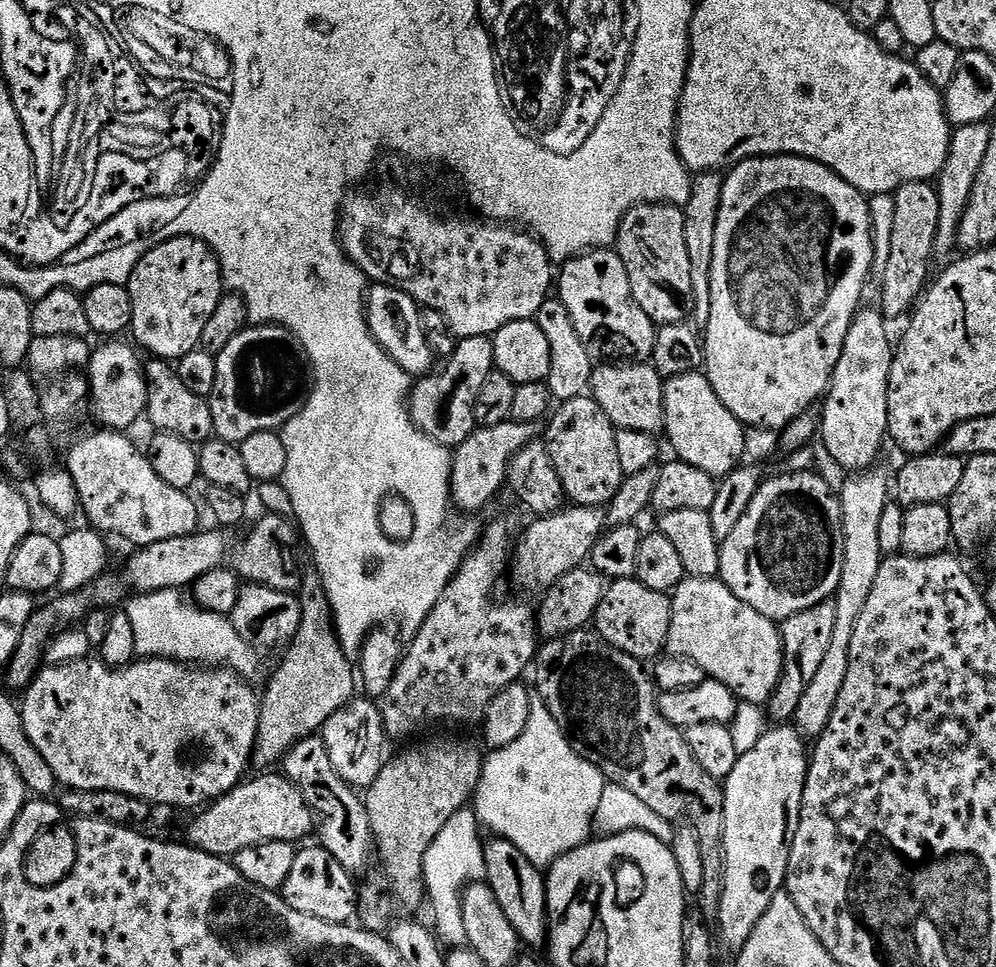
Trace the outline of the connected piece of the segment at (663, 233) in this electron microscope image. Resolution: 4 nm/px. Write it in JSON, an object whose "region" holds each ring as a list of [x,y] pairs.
{"region":[[[638,204],[622,218],[614,251],[620,255],[638,306],[657,326],[685,323],[696,311],[683,207]]]}

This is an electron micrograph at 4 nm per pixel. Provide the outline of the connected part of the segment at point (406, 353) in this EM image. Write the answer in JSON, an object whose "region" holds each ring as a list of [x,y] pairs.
{"region":[[[373,283],[366,293],[366,311],[370,334],[378,342],[378,346],[382,346],[382,350],[386,350],[386,354],[390,354],[390,358],[394,358],[394,362],[398,362],[398,366],[406,370],[408,376],[419,378],[437,371],[436,352],[424,329],[425,313],[413,296],[388,284]]]}

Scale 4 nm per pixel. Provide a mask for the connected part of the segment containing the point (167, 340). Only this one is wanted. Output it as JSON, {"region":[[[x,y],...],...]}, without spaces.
{"region":[[[172,236],[149,247],[148,253],[141,258],[132,272],[126,287],[130,302],[134,306],[130,332],[131,335],[136,335],[135,343],[145,353],[152,352],[148,354],[169,362],[179,362],[186,354],[199,349],[202,329],[206,327],[210,314],[214,314],[214,306],[218,306],[225,291],[220,275],[220,262],[213,254],[212,247],[206,242],[195,240],[193,236]]]}

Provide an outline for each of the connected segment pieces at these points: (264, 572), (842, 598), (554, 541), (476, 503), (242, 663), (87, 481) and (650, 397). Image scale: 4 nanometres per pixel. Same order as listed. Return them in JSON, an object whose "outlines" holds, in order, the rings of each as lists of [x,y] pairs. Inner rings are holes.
{"outlines":[[[[271,514],[262,516],[261,520],[253,526],[252,533],[237,548],[235,545],[231,549],[230,567],[241,581],[270,586],[274,590],[283,592],[299,593],[305,580],[304,568],[300,565],[301,545],[298,543],[297,529],[291,519]]],[[[865,470],[853,475],[845,482],[844,489],[838,492],[844,519],[842,582],[838,582],[834,597],[838,618],[834,618],[834,635],[830,638],[826,658],[822,658],[822,666],[818,674],[814,674],[814,682],[806,686],[806,694],[802,694],[802,702],[798,702],[794,717],[795,727],[809,737],[812,735],[812,738],[819,738],[824,733],[824,727],[830,722],[830,714],[834,714],[838,694],[842,694],[842,682],[846,682],[846,666],[850,666],[850,638],[854,638],[858,614],[862,614],[862,606],[866,606],[866,598],[870,598],[874,590],[874,578],[878,578],[880,563],[885,560],[882,546],[878,546],[878,525],[882,519],[882,510],[886,510],[890,503],[890,476],[876,471]]],[[[581,504],[575,506],[565,506],[560,511],[542,516],[531,521],[533,524],[524,532],[524,537],[519,537],[514,548],[514,555],[510,560],[510,576],[516,579],[516,584],[520,588],[525,588],[528,592],[539,593],[552,587],[562,574],[570,574],[570,570],[585,567],[589,563],[594,546],[599,542],[602,533],[608,528],[608,513],[603,507],[587,508]]],[[[510,419],[502,426],[477,428],[452,452],[452,502],[464,512],[478,512],[486,507],[508,482],[508,467],[527,444],[537,439],[537,425]]],[[[171,588],[136,594],[127,601],[126,611],[134,626],[137,653],[144,658],[195,662],[200,666],[227,666],[241,674],[248,674],[254,652],[236,633],[231,619],[205,612],[190,600],[188,604],[184,595],[183,591]]],[[[96,430],[89,436],[84,436],[68,452],[68,464],[66,471],[72,475],[72,481],[76,487],[76,493],[80,499],[82,516],[89,520],[87,522],[93,529],[101,534],[113,532],[124,540],[136,544],[132,546],[143,546],[154,542],[166,542],[166,538],[182,538],[190,536],[197,531],[200,520],[200,512],[196,504],[191,500],[189,493],[183,488],[166,486],[162,478],[154,470],[152,461],[148,459],[143,451],[140,452],[127,439],[123,432],[111,430]]],[[[651,363],[606,364],[592,369],[592,399],[606,410],[606,418],[617,429],[638,430],[660,434],[664,432],[664,380],[656,373]]]]}

